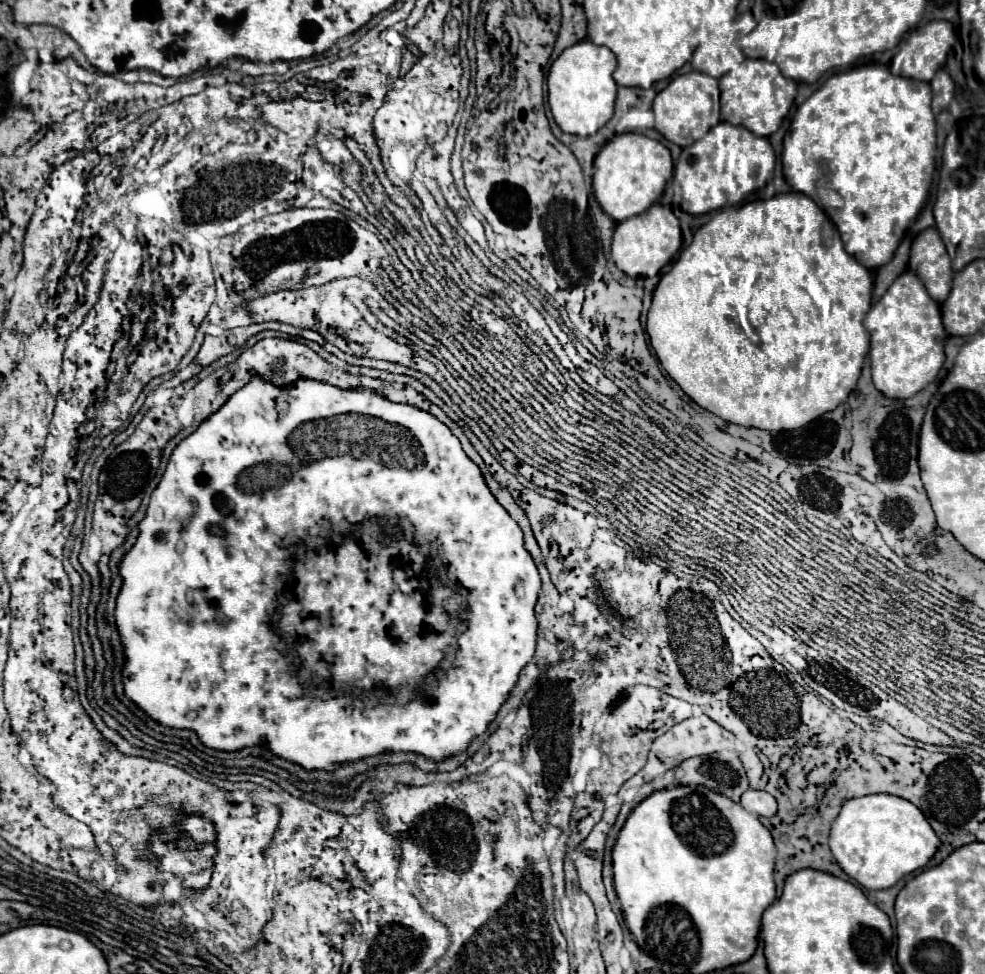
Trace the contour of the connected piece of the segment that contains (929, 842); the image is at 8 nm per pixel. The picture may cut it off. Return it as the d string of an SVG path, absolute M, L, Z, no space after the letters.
M890 794L848 800L830 830L830 850L838 866L866 890L894 886L906 874L924 868L940 842L924 814L910 802Z

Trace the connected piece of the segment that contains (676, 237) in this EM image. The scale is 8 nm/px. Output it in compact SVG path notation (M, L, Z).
M654 204L650 210L628 218L616 226L611 244L611 257L616 266L628 274L630 278L652 278L656 276L666 264L670 263L674 254L682 245L680 222L670 206Z

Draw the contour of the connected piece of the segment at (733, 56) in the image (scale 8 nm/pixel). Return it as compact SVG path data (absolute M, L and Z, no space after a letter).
M708 42L700 44L694 50L692 66L694 70L716 78L720 89L720 76L724 76L730 70L736 70L746 58L742 50L736 48L732 42Z

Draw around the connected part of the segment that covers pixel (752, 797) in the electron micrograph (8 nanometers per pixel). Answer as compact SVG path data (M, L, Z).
M746 790L746 794L742 794L740 806L754 816L774 816L776 814L776 798L770 796L768 792Z

